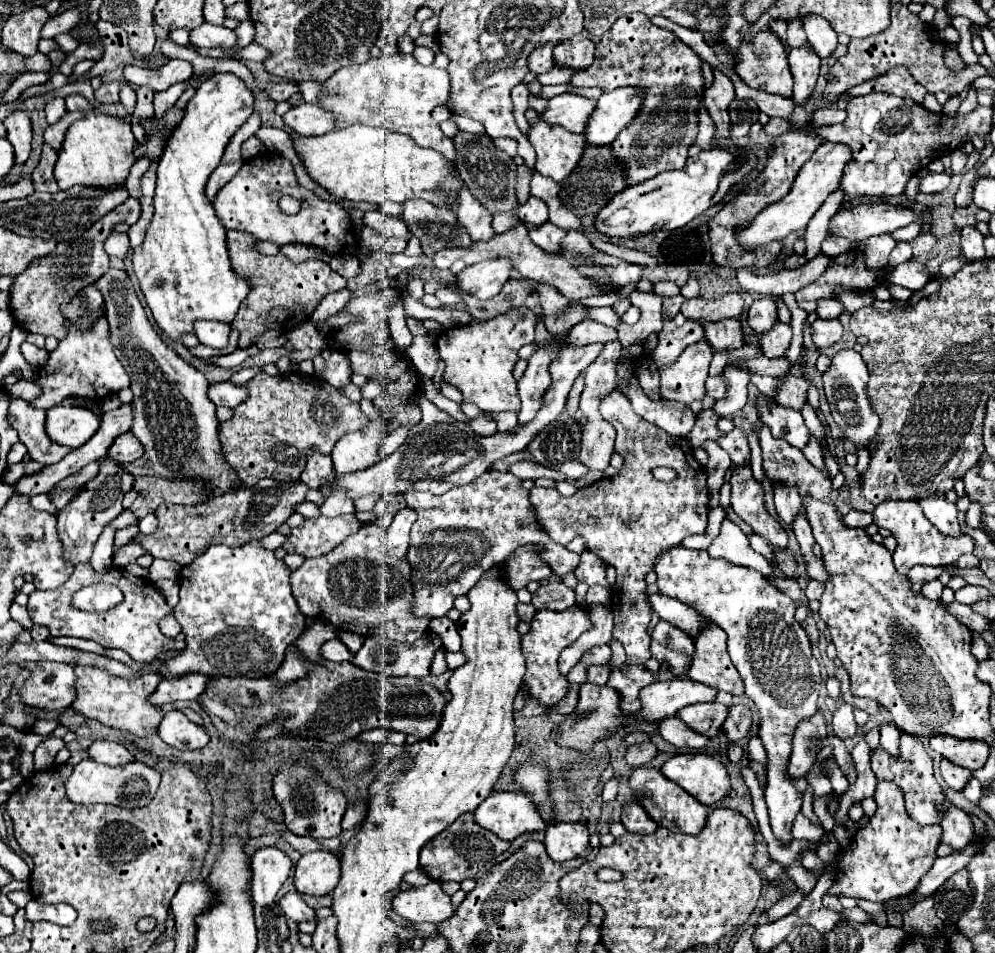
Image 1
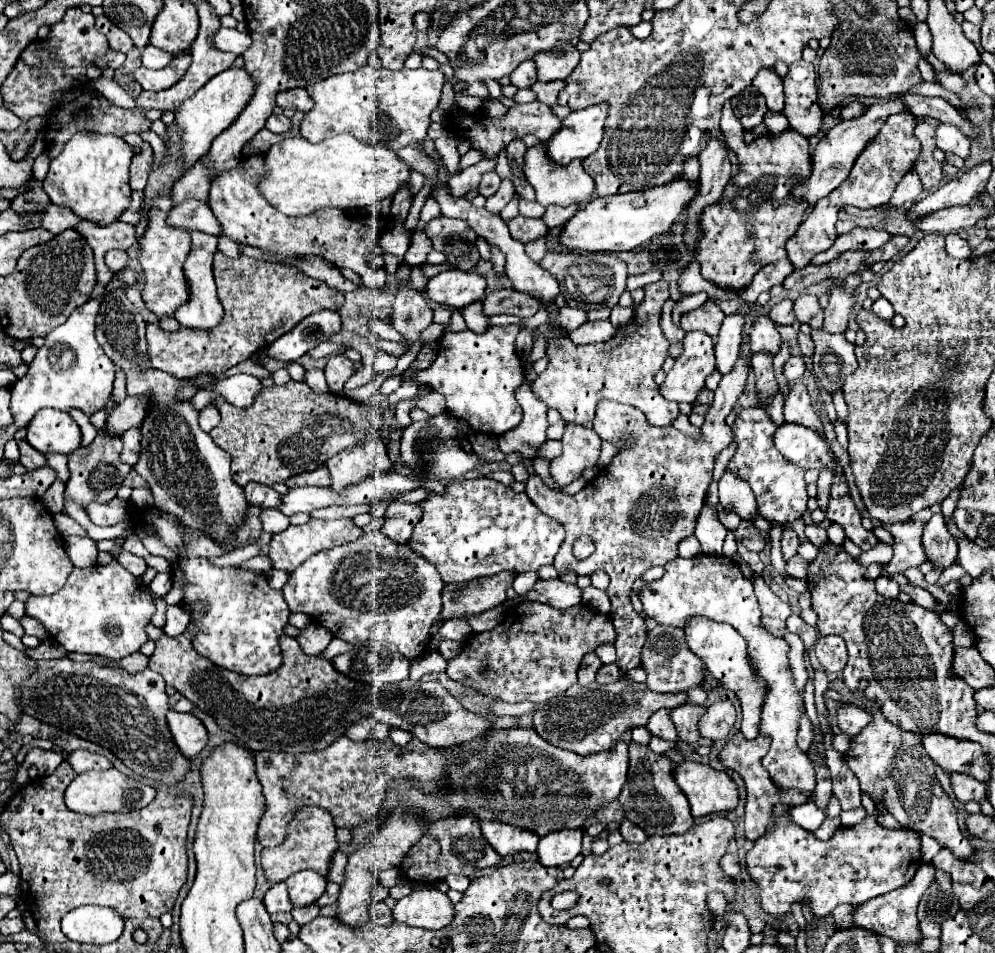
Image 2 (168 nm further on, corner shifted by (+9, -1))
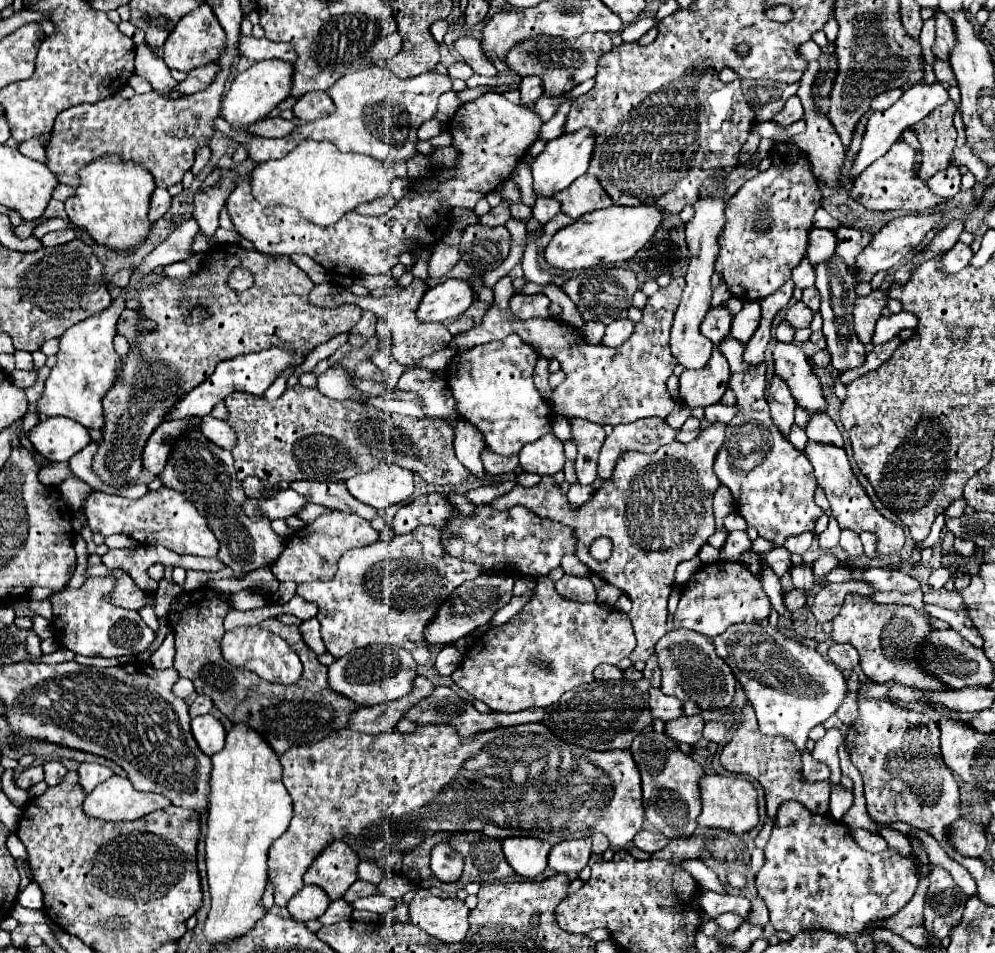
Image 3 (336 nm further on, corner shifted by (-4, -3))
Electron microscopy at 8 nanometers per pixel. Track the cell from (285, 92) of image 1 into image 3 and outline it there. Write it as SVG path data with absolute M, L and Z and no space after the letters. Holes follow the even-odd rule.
M313 92L313 94L305 94L299 98L299 102L293 106L293 112L299 120L317 120L317 118L325 118L333 112L333 100L329 98L327 92Z

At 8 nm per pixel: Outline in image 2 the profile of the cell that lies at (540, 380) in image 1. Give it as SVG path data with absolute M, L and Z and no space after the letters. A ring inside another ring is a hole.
M522 382L518 390L514 392L514 396L522 408L522 420L516 428L500 436L498 444L504 454L520 452L524 458L534 458L538 448L546 442L546 428L548 428L546 410L548 408L532 392L532 386L528 382Z

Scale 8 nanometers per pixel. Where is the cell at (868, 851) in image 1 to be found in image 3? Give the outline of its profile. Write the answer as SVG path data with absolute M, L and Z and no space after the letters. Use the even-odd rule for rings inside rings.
M783 802L777 810L771 838L765 846L765 864L757 874L757 892L771 912L769 924L791 936L805 930L829 930L835 934L859 934L867 924L895 916L915 894L919 864L903 858L897 850L873 854L863 850L849 834L850 829L827 816L809 812L799 802Z

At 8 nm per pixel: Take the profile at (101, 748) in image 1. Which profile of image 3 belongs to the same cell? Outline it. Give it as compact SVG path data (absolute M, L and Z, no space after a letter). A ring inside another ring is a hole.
M81 764L79 766L79 786L83 788L85 794L93 792L97 784L105 782L111 776L113 772L101 764Z

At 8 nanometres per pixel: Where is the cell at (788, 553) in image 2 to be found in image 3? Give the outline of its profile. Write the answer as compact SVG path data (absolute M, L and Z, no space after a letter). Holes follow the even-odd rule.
M807 564L793 566L791 568L791 578L793 578L793 586L797 590L801 590L805 594L805 598L809 598L811 590L813 590L813 570Z

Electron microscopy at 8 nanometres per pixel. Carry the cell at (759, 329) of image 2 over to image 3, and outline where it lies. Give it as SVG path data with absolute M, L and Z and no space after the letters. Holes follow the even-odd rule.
M777 342L773 358L775 358L775 376L779 376L789 386L797 406L801 406L809 414L825 412L827 402L821 392L821 382L803 350L793 342L791 344Z

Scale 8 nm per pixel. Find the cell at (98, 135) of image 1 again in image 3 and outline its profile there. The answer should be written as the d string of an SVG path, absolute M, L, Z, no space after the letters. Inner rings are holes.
M107 156L85 166L79 172L79 178L81 186L77 188L77 194L65 202L65 212L73 226L87 230L95 244L115 252L135 250L149 238L153 224L147 214L149 198L155 190L149 170L133 162L123 162L117 156Z

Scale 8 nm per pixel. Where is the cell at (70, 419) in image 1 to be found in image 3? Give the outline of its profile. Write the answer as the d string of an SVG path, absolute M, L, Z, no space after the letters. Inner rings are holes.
M53 416L39 422L27 438L45 460L65 462L89 444L89 430L65 416Z

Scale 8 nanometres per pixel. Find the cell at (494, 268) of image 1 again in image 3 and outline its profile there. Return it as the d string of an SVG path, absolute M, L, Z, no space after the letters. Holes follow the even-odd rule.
M447 278L445 282L429 288L417 306L421 322L447 322L457 320L473 302L473 288L465 280Z

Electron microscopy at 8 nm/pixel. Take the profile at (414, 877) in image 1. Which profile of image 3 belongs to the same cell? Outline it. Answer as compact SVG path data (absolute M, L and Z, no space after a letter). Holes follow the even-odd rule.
M361 860L361 864L359 864L359 880L367 880L367 882L373 882L373 884L379 884L383 880L383 870L375 862Z

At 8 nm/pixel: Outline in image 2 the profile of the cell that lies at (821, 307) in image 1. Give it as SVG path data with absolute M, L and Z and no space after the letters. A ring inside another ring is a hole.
M806 292L806 294L802 294L802 296L796 298L796 302L794 302L794 314L796 314L796 318L798 318L802 324L808 324L818 312L820 312L818 296Z

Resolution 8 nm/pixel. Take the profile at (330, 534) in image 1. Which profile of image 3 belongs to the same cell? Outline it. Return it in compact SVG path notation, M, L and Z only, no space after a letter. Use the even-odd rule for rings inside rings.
M325 510L313 524L303 526L297 530L289 542L279 560L271 566L273 576L279 582L291 580L291 582L311 582L311 580L329 580L337 572L339 558L355 546L369 546L379 540L379 532L371 528L371 524L355 514Z

